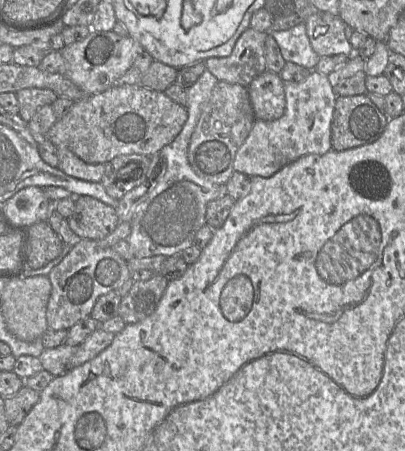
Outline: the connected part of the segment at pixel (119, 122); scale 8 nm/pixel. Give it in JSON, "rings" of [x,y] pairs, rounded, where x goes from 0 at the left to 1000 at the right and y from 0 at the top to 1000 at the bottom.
{"rings":[[[348,186],[286,188],[185,224],[173,246],[141,264],[114,297],[138,326],[160,326],[217,364],[259,364],[296,344],[375,346],[422,317],[464,262],[462,242],[405,204]]]}

